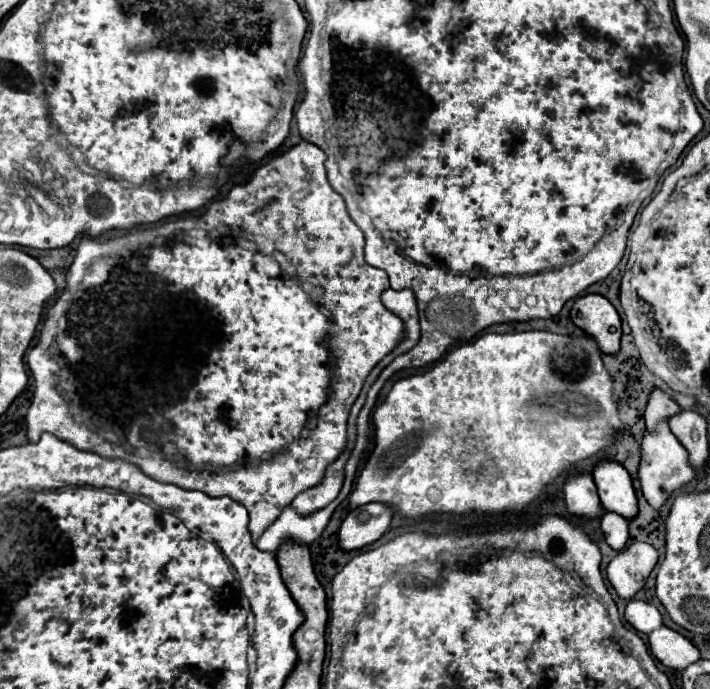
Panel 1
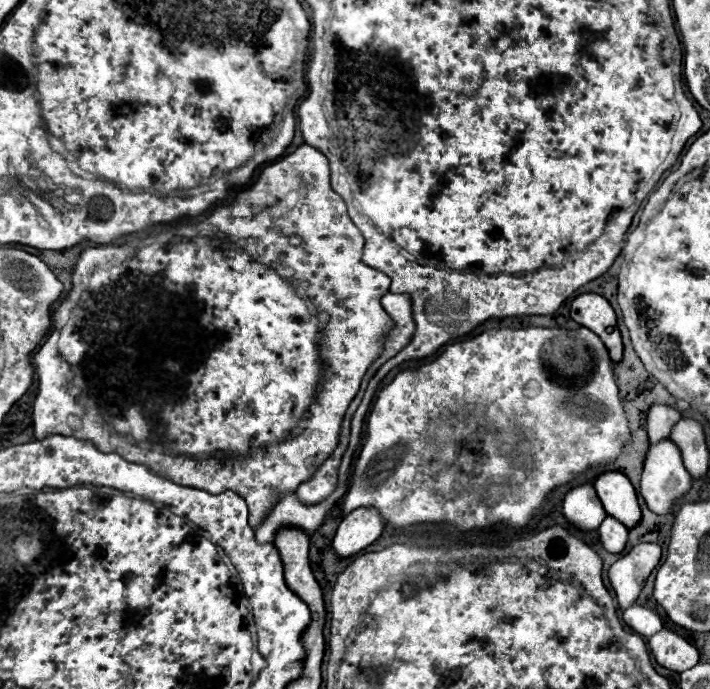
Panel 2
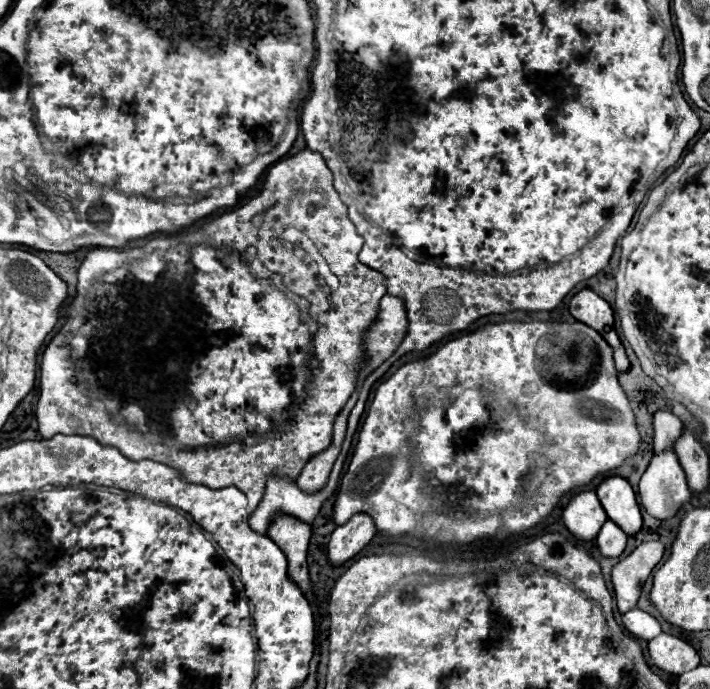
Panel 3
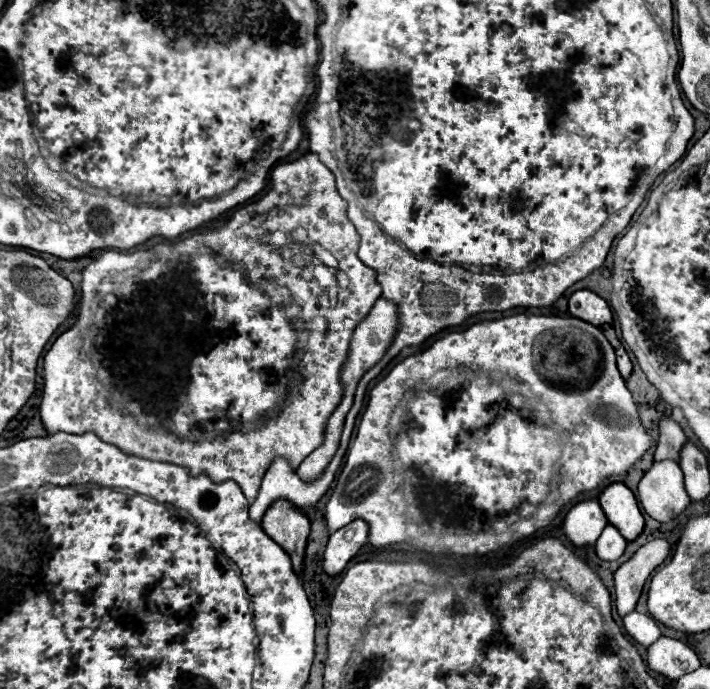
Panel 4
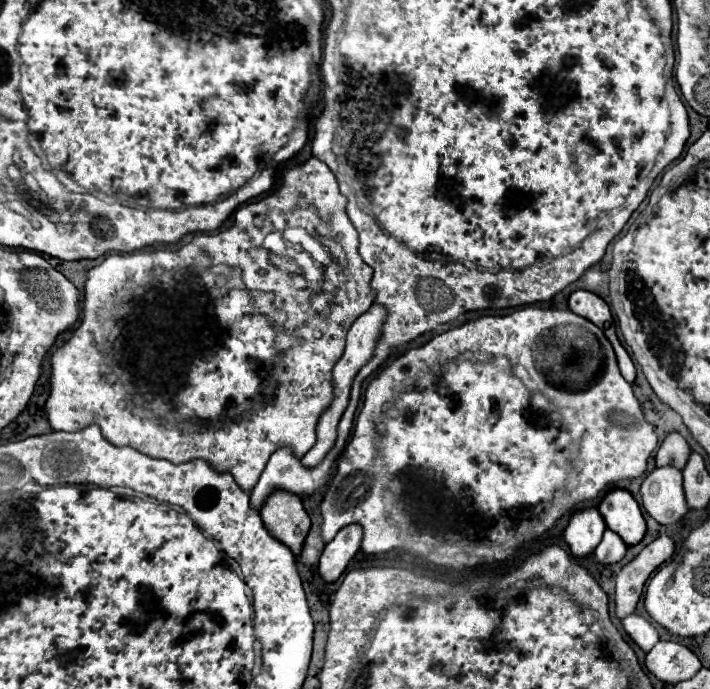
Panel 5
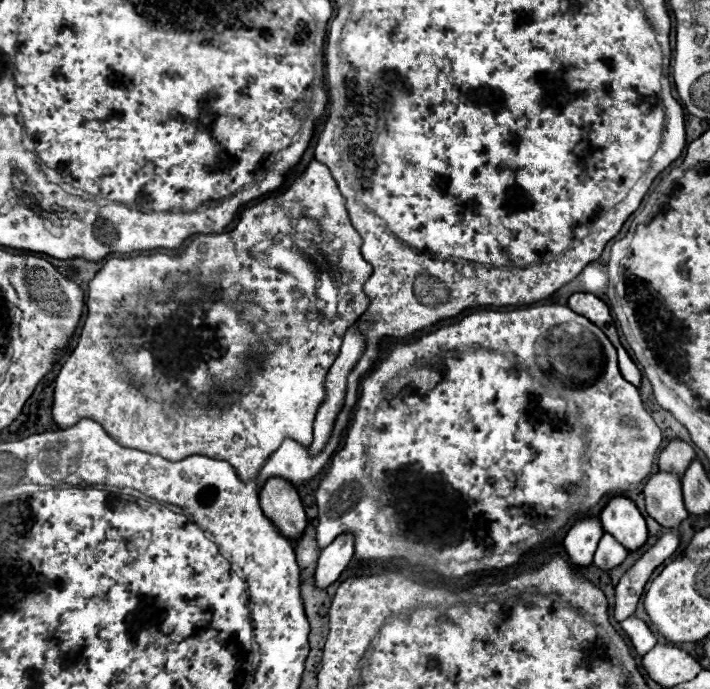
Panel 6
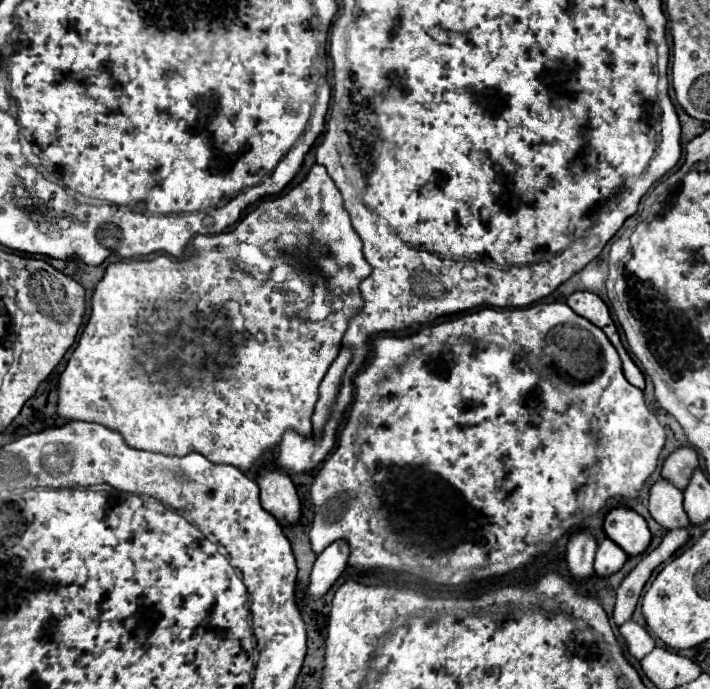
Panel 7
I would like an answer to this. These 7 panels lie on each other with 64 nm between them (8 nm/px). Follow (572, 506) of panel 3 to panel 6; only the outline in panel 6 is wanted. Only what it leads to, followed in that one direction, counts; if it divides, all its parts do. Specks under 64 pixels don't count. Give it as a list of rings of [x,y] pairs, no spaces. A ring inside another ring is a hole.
[[[580,518],[574,522],[574,526],[568,530],[564,538],[566,552],[578,568],[584,568],[592,562],[594,550],[602,538],[604,530],[598,518]]]

